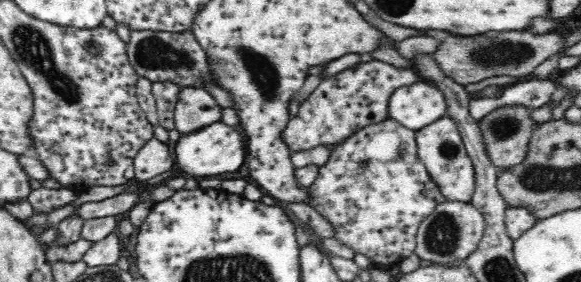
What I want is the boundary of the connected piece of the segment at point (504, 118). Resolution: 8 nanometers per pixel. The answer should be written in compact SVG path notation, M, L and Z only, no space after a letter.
M520 105L502 107L478 123L492 164L514 167L528 157L528 145L537 126L530 119L531 111Z

